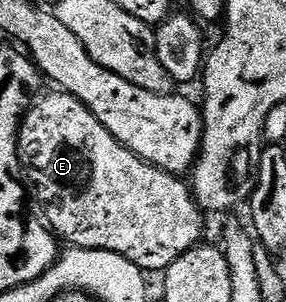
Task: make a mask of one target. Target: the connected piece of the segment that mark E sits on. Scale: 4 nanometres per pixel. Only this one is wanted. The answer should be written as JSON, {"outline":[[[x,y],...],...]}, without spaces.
{"outline":[[[62,91],[55,93],[44,92],[28,109],[25,116],[21,118],[19,126],[19,164],[25,170],[25,185],[29,190],[29,197],[32,202],[39,204],[42,220],[48,229],[55,234],[60,242],[77,249],[100,249],[101,251],[113,251],[129,263],[133,263],[138,269],[149,271],[166,270],[181,255],[185,255],[189,250],[194,249],[196,245],[204,240],[203,237],[203,217],[204,210],[200,209],[199,202],[196,201],[194,192],[183,182],[182,176],[166,173],[164,169],[158,169],[155,165],[150,165],[147,161],[142,161],[136,153],[129,151],[123,144],[116,139],[112,133],[105,131],[105,127],[97,118],[82,105],[73,95]]]}

